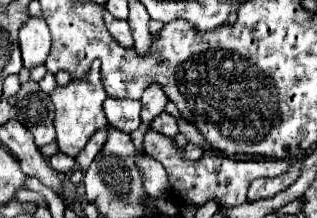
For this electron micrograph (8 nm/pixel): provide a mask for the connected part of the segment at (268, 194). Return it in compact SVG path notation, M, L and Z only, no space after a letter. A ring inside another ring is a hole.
M300 162L292 164L290 172L284 174L284 176L278 176L278 178L256 178L250 184L250 190L248 190L248 202L256 202L256 200L262 200L262 198L272 198L278 192L286 190L292 184L292 180L296 180L296 172L300 172Z

